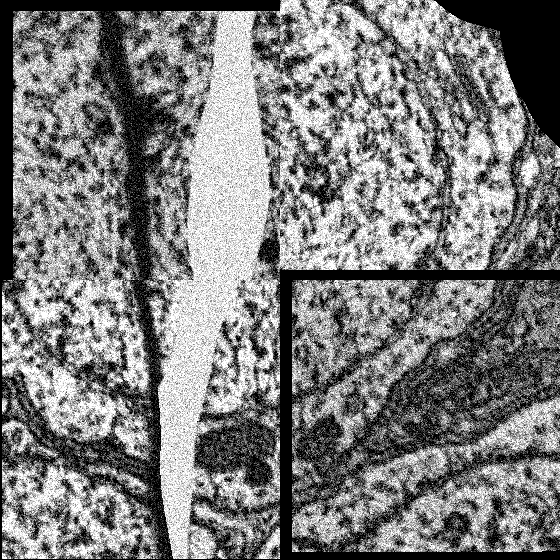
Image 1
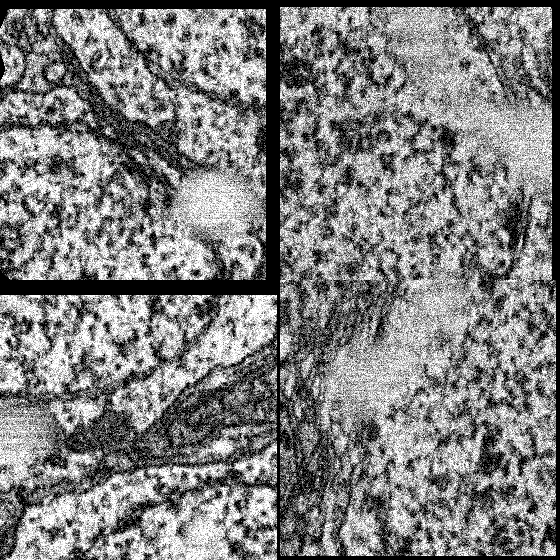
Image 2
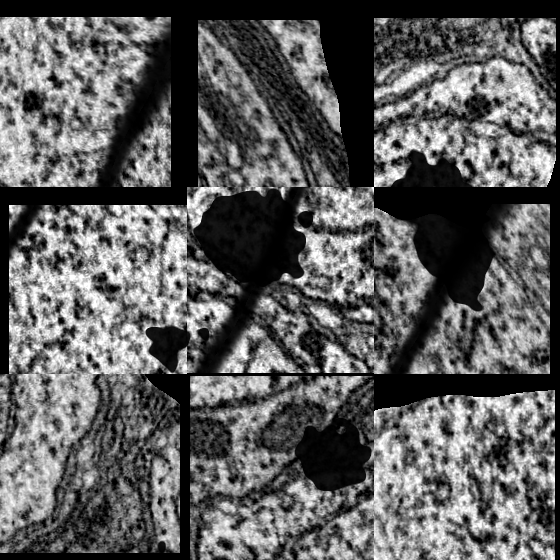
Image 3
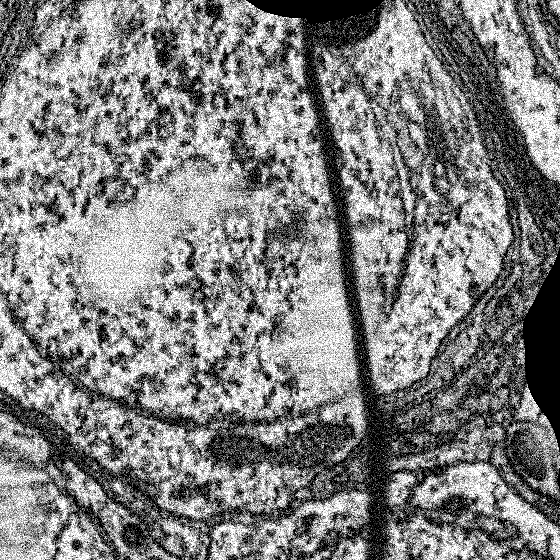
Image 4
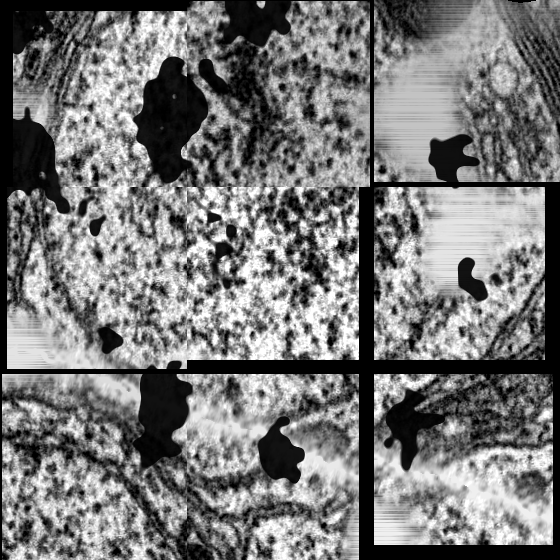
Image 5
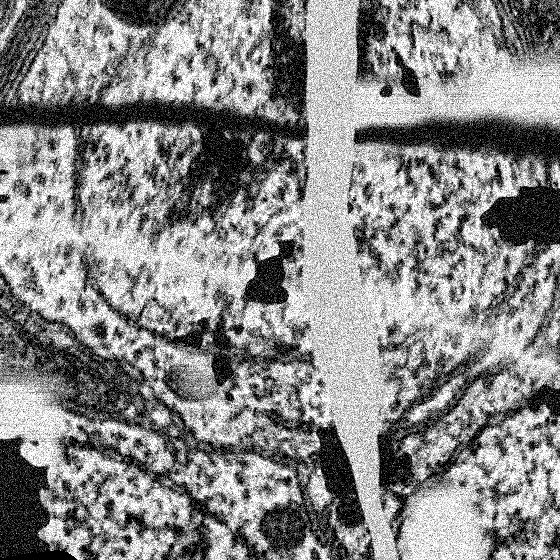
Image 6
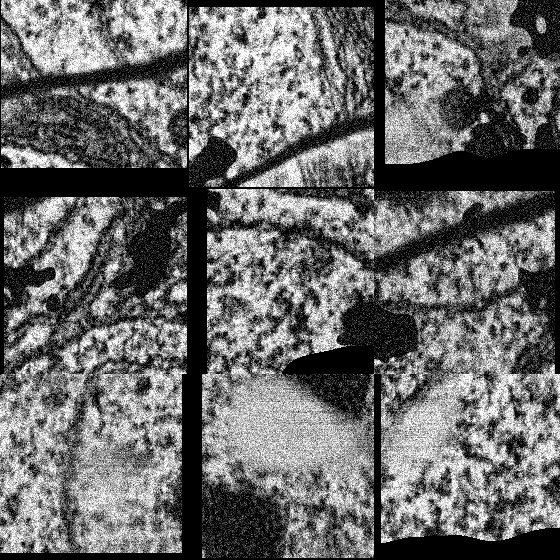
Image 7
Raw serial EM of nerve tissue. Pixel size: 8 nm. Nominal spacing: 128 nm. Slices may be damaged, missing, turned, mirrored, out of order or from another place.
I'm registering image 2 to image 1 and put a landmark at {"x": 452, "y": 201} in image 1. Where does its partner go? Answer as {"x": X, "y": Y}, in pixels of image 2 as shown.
{"x": 523, "y": 218}

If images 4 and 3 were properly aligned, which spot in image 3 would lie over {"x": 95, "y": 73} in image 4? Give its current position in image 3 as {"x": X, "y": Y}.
{"x": 428, "y": 486}

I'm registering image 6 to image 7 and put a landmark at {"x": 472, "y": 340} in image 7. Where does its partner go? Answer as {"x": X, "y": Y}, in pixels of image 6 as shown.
{"x": 297, "y": 391}

